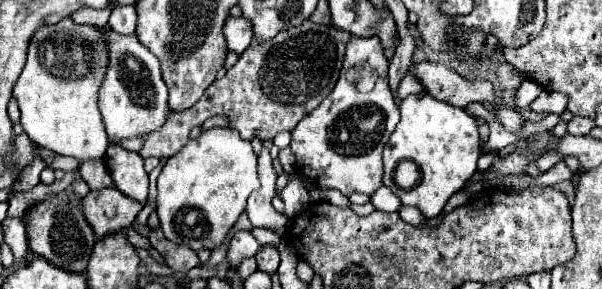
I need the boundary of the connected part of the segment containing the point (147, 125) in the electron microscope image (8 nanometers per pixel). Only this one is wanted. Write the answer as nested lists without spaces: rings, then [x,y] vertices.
[[[99,28],[99,32],[103,34],[109,52],[109,66],[99,88],[99,108],[109,140],[135,138],[161,128],[169,114],[169,106],[159,62],[135,36],[121,36],[111,28]]]

